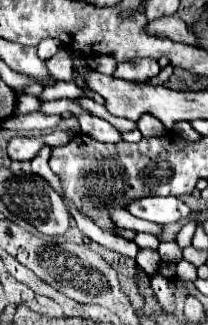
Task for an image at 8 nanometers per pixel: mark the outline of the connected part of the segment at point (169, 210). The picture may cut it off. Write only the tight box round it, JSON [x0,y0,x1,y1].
[124,196,192,224]

